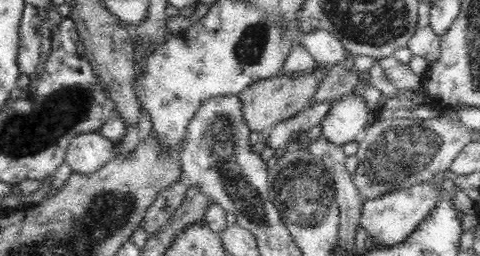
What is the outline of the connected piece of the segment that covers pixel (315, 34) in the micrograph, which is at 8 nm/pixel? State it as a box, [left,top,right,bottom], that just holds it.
[301,29,351,65]

